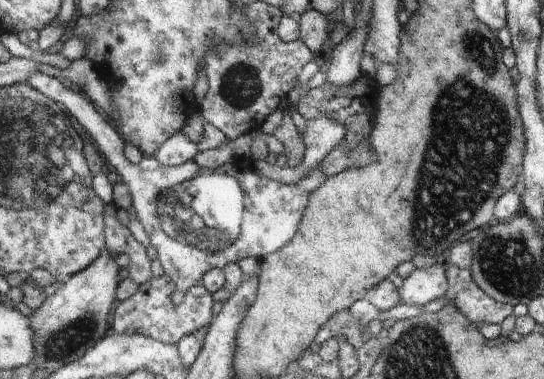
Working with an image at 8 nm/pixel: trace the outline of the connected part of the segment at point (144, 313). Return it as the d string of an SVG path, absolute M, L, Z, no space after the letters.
M165 274L162 277L152 276L146 283L140 284L134 295L120 302L113 319L114 331L117 334L138 333L151 337L165 344L177 344L182 336L188 335L201 327L208 327L212 320L212 305L215 301L203 283L189 287L185 293L180 293L175 283Z

